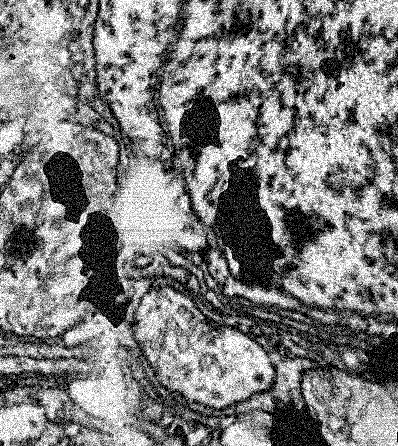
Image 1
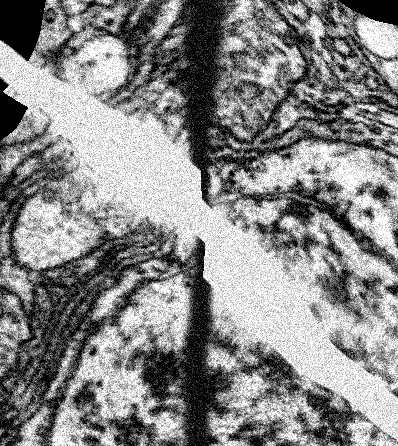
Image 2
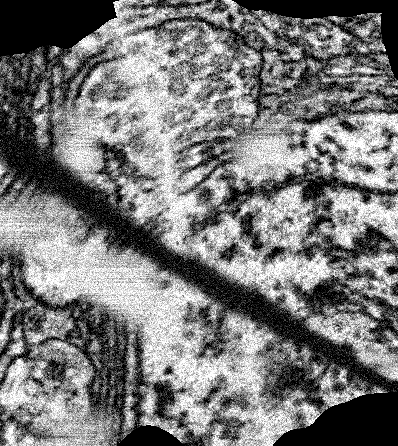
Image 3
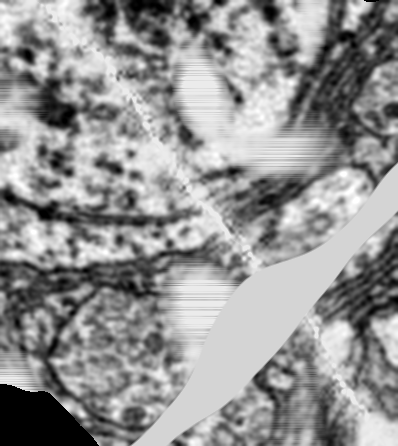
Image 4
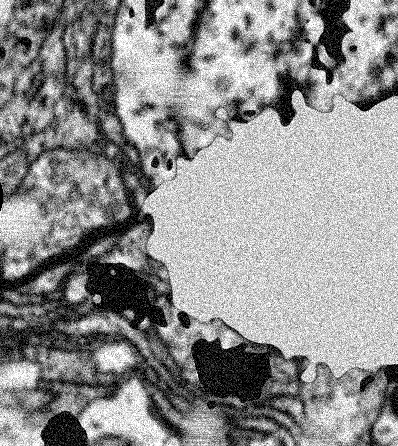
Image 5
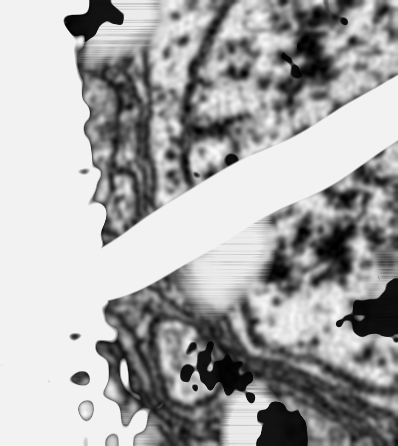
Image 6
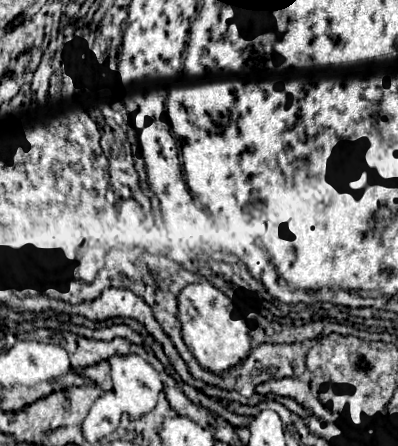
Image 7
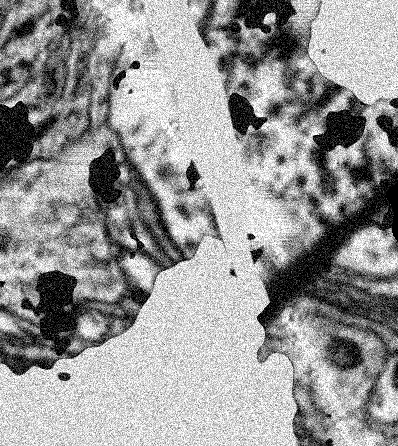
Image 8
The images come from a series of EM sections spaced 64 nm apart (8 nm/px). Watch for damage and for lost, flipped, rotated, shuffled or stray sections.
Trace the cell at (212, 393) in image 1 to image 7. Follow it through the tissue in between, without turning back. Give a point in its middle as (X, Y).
(214, 330)

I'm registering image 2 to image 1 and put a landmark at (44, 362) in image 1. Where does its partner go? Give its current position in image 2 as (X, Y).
(170, 9)

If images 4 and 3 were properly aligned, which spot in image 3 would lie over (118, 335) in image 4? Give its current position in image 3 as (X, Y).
(216, 98)

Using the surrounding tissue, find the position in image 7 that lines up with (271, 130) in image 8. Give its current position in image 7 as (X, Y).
(238, 112)

